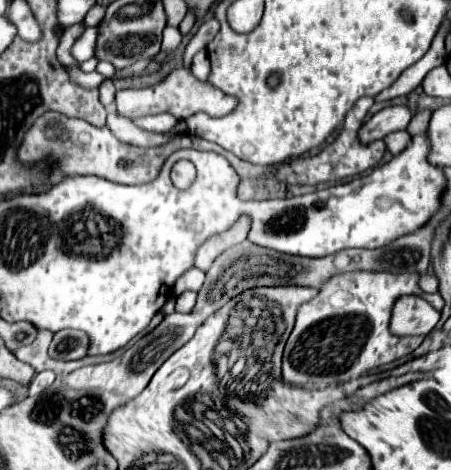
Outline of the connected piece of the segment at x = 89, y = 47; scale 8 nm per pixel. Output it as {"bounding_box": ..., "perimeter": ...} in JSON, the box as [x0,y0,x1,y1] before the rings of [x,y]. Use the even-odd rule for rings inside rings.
{"bounding_box":[73,27,98,63],"perimeter":[[[88,27],[85,29],[79,41],[75,41],[73,47],[73,57],[83,63],[91,57],[95,57],[95,45],[98,36],[98,27]]]}

